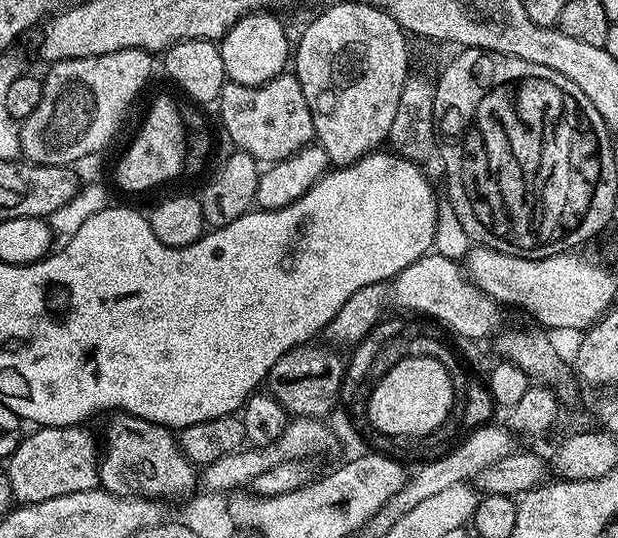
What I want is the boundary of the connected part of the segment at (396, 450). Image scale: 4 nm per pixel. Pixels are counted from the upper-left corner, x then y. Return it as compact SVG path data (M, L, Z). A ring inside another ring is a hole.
M417 335L417 345L413 345L413 353L437 353L437 359L441 357L439 363L443 363L443 367L447 367L447 371L451 375L451 383L453 384L453 410L449 413L449 417L435 431L431 431L425 437L387 437L384 435L374 436L372 448L376 452L386 454L394 459L402 459L401 457L418 457L418 462L438 461L440 457L445 457L452 451L453 446L458 444L466 435L478 429L480 425L486 424L490 420L489 417L495 412L493 397L484 384L481 385L476 376L463 364L462 358L456 352L453 353L450 346L442 341L440 345L433 345L433 335Z

